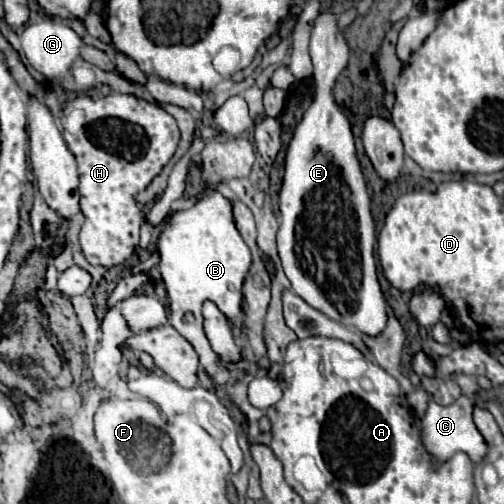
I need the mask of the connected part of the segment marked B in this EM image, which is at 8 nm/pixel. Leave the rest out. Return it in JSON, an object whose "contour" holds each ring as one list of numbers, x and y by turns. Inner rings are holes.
{"contour":[[211,190,203,198,199,198,195,206,173,212,163,224,161,236,157,240,157,250,161,254,159,272,165,282,171,308,169,322,195,348,199,362,211,376,213,384,227,384,231,372,221,362,221,358,217,358,217,352,213,352,209,340,205,338,201,308,205,300,215,302,217,308,229,318,229,322,233,322,233,326,237,326,237,320,241,316,241,288,251,266,251,252,233,224,231,200]]}

